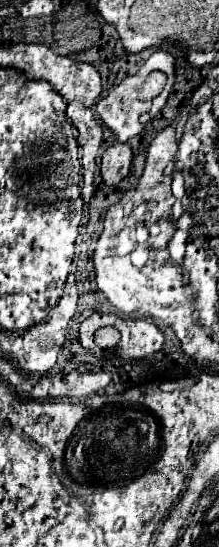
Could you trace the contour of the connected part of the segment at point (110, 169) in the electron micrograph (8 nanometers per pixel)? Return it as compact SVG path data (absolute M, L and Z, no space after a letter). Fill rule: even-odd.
M114 143L102 155L102 179L106 185L118 185L130 171L132 147L128 143Z

